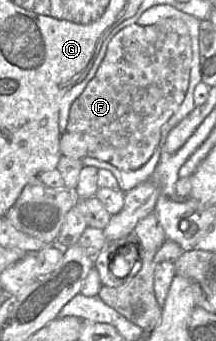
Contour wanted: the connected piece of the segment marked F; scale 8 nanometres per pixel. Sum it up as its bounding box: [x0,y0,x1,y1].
[60,18,192,171]

